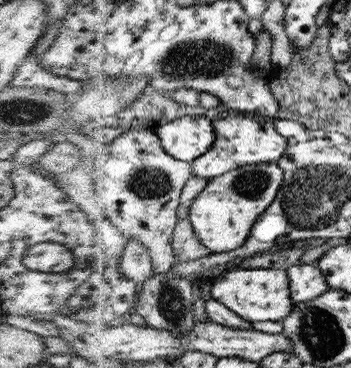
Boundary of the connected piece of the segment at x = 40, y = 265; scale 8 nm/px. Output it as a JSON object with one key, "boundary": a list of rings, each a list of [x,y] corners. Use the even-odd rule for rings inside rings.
{"boundary":[[[47,241],[29,245],[22,261],[32,271],[68,274],[75,264],[75,255],[67,245]]]}

